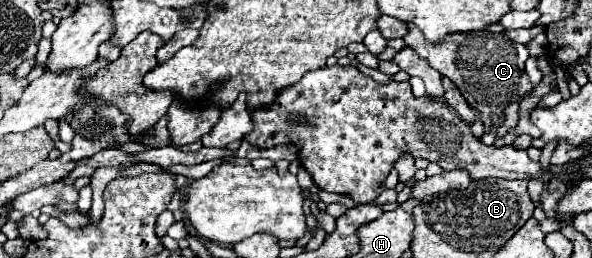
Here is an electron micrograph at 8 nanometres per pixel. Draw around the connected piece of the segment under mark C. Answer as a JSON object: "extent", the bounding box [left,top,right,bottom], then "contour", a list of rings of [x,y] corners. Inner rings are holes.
{"extent":[404,23,532,127],"contour":[[[410,23],[408,33],[404,35],[404,43],[412,47],[420,57],[424,57],[430,67],[456,83],[464,99],[482,113],[484,127],[490,127],[492,113],[502,113],[508,103],[518,101],[522,95],[528,95],[532,91],[532,85],[524,73],[524,63],[528,59],[526,45],[514,43],[502,33],[468,31],[448,35],[442,43],[430,43],[428,39],[424,39],[422,31],[418,31],[418,27]]]}

